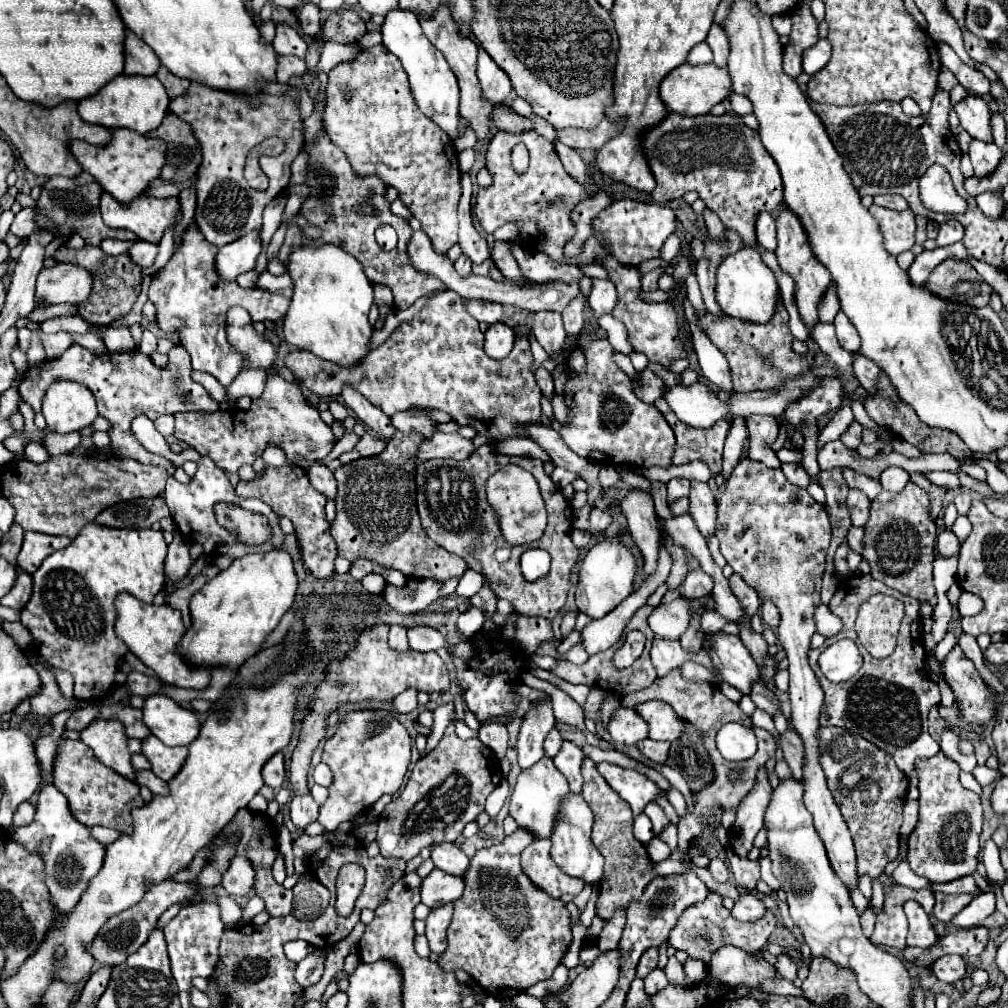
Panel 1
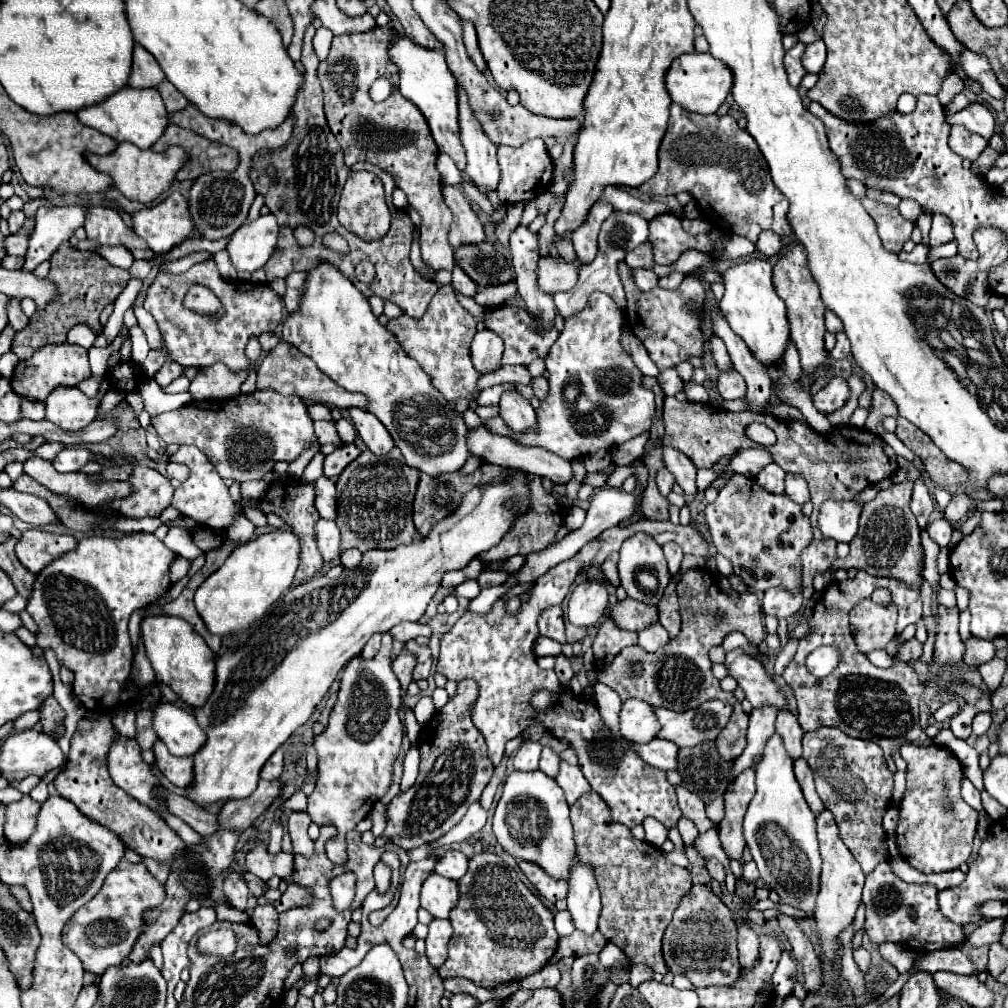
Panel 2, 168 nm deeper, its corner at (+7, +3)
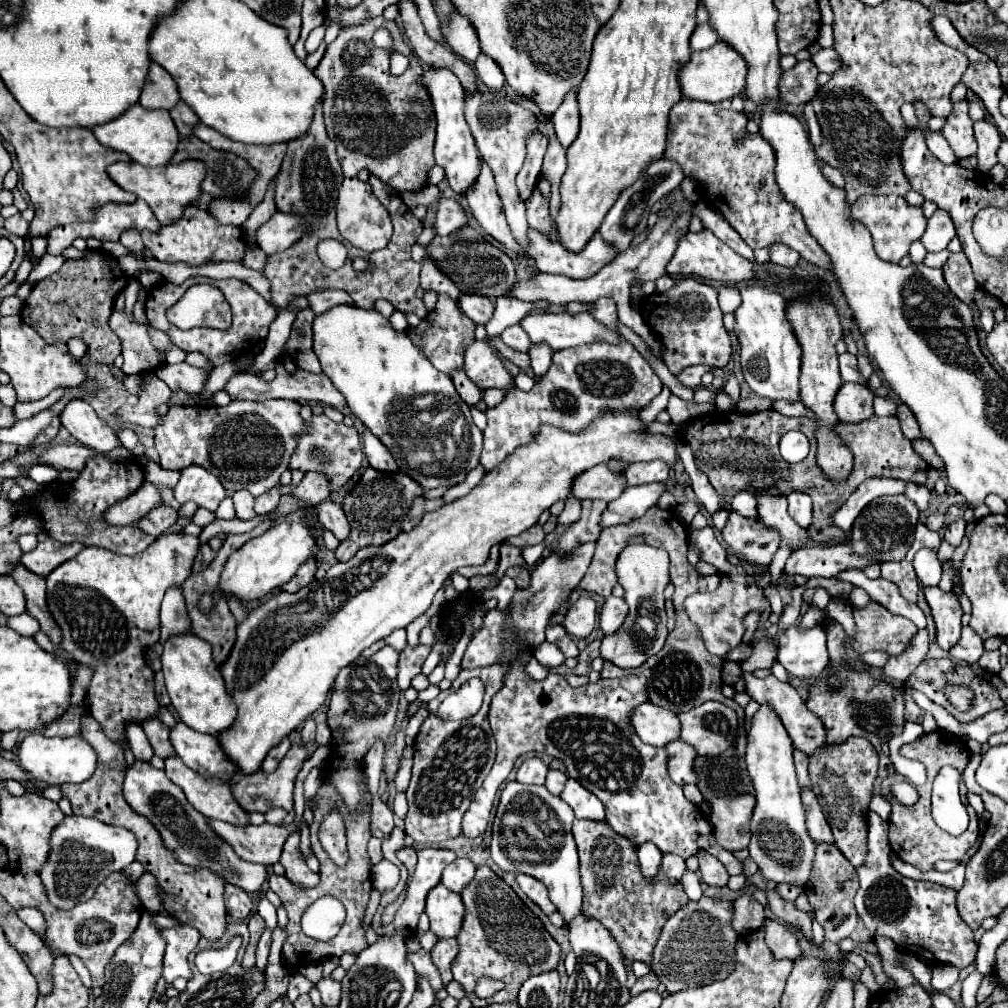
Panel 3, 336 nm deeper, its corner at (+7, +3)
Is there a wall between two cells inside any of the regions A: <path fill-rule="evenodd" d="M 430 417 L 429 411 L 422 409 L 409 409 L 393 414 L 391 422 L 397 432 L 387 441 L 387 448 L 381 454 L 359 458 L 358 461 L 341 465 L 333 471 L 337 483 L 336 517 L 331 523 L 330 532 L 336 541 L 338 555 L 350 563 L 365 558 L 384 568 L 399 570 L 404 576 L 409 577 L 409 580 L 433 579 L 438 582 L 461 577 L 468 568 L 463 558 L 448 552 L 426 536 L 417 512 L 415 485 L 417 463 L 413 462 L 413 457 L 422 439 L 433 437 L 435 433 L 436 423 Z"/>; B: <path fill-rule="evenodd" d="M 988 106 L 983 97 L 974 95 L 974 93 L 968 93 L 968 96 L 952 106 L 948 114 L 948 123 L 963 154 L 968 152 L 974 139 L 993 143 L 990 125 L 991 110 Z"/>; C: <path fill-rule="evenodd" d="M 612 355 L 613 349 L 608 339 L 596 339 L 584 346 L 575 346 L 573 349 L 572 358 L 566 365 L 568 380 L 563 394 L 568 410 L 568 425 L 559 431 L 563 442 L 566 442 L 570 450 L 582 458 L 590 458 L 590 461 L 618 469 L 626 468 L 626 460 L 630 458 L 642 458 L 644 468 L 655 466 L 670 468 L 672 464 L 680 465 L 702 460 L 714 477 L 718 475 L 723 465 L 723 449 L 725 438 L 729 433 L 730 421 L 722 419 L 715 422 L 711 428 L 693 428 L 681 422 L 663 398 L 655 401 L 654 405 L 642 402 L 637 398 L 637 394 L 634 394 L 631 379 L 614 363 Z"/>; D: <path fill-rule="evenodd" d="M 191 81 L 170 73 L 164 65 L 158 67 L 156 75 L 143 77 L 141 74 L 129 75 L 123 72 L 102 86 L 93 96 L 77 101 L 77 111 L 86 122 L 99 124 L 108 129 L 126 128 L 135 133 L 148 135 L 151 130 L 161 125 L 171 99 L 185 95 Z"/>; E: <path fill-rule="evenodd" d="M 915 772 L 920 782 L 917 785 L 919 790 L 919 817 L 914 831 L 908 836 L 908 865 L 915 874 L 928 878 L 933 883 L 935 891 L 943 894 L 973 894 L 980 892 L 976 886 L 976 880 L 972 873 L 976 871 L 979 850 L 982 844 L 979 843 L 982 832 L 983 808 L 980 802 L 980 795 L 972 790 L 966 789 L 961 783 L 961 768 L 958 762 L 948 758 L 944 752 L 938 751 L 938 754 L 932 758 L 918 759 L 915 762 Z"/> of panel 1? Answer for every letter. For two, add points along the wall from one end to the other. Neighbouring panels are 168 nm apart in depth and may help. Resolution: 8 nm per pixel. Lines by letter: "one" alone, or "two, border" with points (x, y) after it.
A: two, border (397, 431), (399, 430), (404, 433), (414, 431), (423, 438)
B: two, border (952, 107), (959, 119), (959, 125), (973, 139)
C: two, border (652, 405), (662, 414), (675, 437), (675, 445), (671, 457), (673, 463)
D: two, border (156, 75), (163, 87), (170, 99)
E: two, border (971, 875), (958, 877), (952, 881), (934, 886)

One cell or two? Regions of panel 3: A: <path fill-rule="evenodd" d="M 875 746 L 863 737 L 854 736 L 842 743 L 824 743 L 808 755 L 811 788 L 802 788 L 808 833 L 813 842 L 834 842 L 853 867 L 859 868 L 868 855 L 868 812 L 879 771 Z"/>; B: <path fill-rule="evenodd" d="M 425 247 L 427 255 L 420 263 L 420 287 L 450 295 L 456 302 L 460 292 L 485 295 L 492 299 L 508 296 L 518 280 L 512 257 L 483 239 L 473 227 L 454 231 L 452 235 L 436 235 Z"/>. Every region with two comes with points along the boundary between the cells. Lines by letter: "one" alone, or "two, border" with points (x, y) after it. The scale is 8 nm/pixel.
A: two, border (811, 787), (824, 814), (824, 818), (831, 829), (834, 841)
B: two, border (427, 254), (444, 272), (460, 291)

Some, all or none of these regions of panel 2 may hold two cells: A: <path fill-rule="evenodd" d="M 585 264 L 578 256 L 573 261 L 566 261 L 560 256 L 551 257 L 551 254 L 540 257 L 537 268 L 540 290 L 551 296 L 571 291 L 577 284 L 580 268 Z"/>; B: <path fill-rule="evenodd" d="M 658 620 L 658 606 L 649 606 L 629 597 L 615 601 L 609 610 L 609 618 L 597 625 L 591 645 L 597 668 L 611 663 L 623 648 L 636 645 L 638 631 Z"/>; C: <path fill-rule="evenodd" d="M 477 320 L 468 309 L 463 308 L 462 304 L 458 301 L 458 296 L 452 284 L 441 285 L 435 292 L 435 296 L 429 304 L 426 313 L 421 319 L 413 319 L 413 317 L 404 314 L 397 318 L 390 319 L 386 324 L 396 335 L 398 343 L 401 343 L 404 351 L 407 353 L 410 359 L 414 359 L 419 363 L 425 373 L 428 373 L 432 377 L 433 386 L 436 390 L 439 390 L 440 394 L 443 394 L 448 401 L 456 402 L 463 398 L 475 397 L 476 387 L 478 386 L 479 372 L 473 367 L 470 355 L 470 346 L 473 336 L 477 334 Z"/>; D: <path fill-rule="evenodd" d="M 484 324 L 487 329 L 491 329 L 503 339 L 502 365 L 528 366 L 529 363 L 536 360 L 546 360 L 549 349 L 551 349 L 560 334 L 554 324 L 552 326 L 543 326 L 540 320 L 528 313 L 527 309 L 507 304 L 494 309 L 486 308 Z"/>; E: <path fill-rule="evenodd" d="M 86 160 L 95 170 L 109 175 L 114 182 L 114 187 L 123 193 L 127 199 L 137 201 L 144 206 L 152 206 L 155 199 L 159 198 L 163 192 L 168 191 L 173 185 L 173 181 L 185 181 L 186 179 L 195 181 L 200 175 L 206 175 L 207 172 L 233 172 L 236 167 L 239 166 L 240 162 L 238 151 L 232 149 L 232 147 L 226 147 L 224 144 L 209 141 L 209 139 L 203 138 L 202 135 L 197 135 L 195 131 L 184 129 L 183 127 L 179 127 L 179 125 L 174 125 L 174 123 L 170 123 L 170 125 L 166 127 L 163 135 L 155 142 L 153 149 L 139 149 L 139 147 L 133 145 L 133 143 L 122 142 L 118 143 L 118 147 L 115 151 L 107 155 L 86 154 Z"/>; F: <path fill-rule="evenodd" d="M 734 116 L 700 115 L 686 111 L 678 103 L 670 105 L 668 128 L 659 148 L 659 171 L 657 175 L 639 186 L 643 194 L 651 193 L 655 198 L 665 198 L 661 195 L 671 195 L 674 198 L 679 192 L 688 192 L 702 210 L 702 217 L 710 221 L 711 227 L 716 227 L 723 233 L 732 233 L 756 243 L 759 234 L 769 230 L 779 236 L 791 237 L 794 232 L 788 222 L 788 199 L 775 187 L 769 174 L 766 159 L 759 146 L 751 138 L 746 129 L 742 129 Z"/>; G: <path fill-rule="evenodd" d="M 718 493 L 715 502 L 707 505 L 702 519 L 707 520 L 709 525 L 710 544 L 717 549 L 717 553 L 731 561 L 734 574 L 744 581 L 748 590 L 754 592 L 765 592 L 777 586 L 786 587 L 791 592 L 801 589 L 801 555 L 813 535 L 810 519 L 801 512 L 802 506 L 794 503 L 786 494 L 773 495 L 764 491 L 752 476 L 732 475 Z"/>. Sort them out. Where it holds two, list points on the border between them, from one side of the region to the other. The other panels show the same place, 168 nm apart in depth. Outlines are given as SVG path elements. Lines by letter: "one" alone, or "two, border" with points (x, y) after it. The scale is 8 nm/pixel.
A: one
B: two, border (610, 617), (620, 628), (637, 632)
C: one
D: one
E: two, border (153, 148), (163, 151), (178, 145), (186, 153), (186, 163), (175, 175), (176, 179)
F: one
G: one

